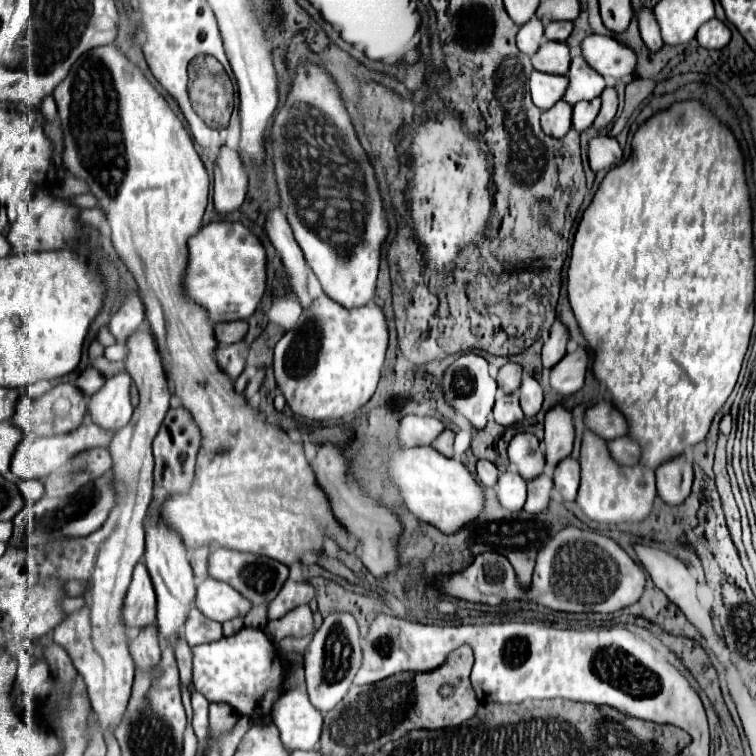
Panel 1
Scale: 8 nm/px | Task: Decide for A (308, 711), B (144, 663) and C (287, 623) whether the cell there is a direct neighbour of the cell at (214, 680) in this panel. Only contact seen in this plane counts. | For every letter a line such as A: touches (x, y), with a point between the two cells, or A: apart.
A: touches (277, 701)
B: apart
C: touches (268, 635)

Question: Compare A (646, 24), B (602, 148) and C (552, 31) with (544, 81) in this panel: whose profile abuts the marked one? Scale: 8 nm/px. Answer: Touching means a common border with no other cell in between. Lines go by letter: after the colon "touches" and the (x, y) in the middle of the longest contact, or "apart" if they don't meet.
A: apart
B: apart
C: apart

